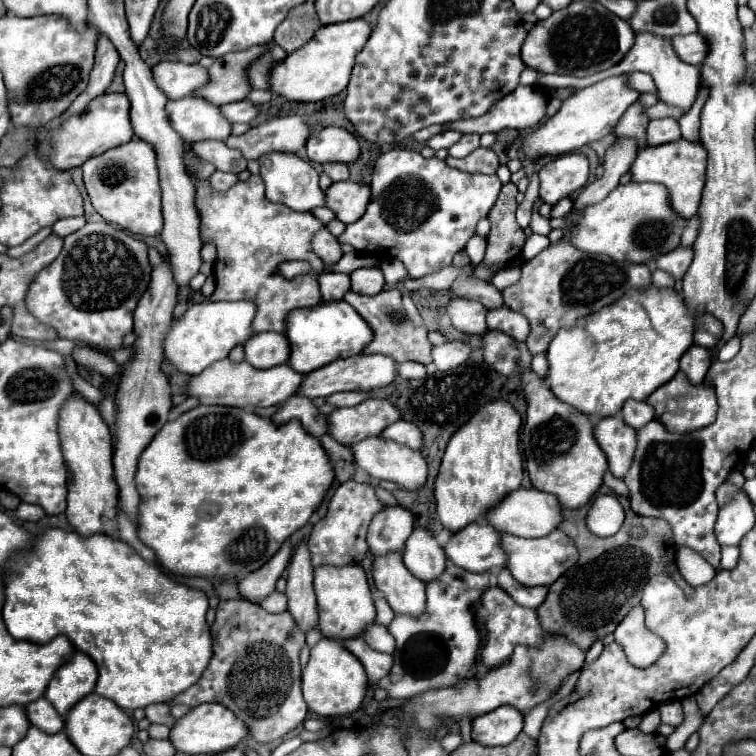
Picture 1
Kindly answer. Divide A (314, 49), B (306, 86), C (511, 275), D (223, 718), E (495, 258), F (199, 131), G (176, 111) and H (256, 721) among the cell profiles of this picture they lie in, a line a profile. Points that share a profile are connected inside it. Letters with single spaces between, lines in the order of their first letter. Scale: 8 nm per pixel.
A B
C
D
E
F G
H

